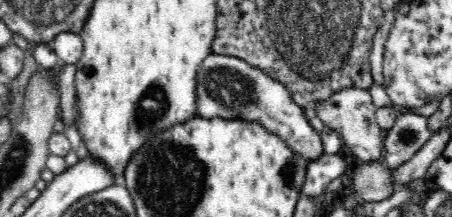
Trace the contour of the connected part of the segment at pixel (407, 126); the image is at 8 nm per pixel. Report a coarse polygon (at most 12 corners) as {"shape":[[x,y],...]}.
{"shape":[[406,110],[385,131],[383,159],[396,168],[432,135],[428,119]]}

